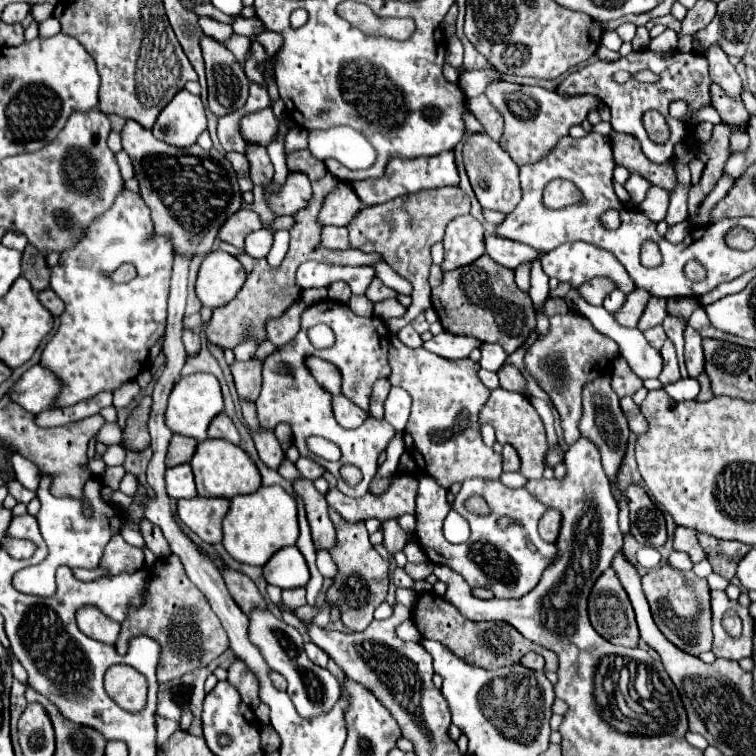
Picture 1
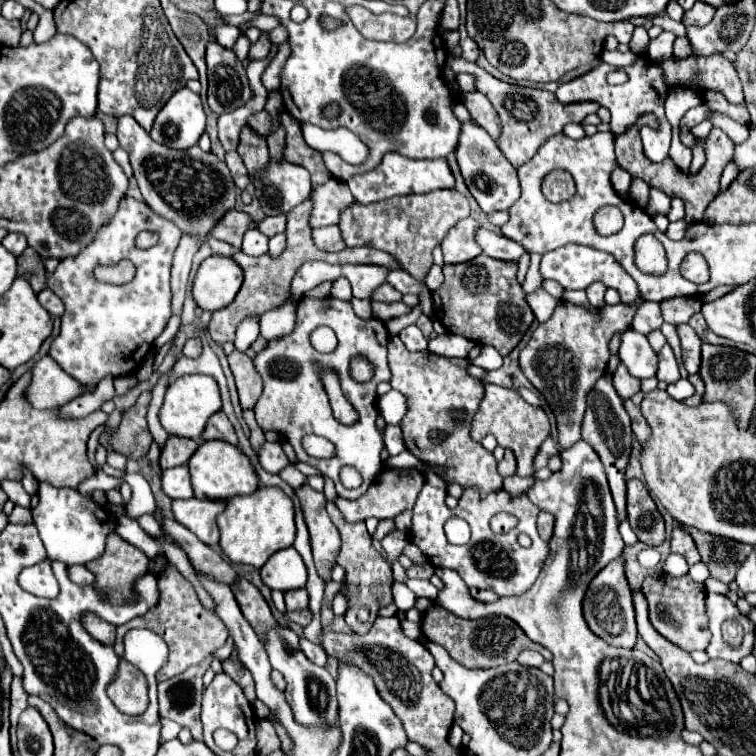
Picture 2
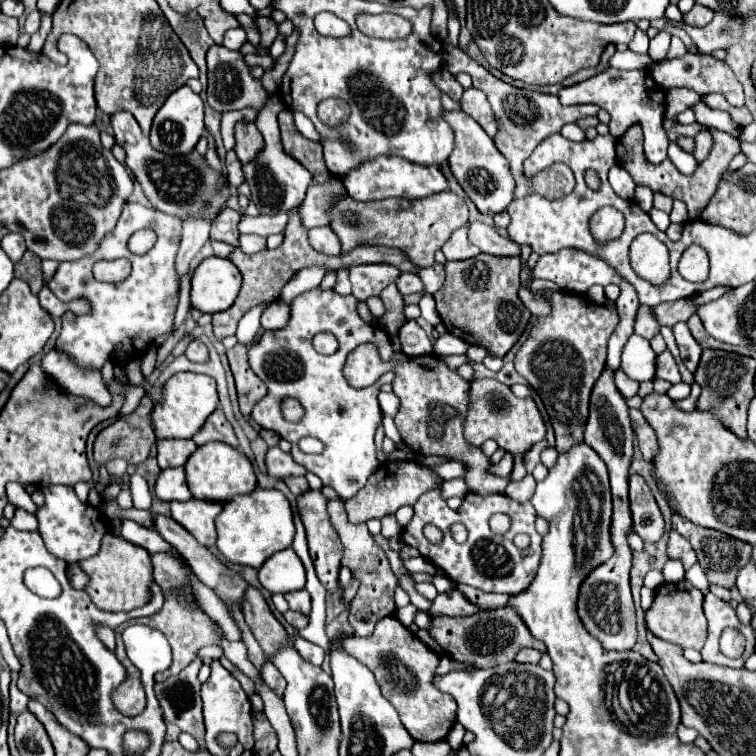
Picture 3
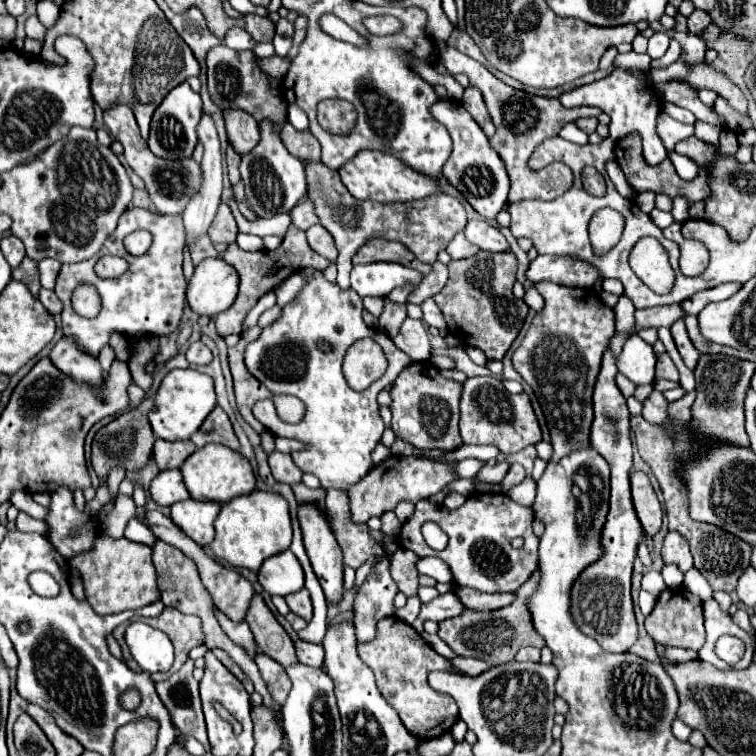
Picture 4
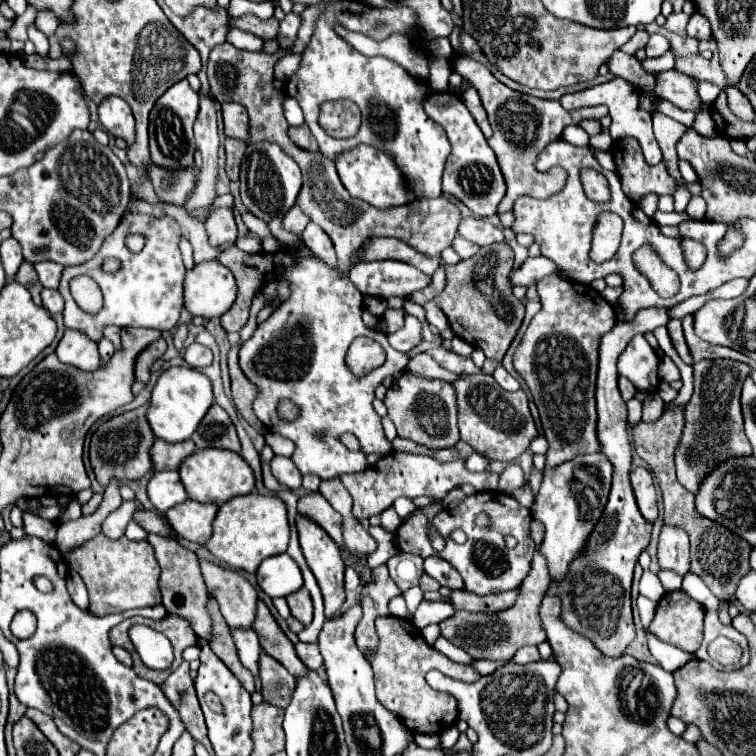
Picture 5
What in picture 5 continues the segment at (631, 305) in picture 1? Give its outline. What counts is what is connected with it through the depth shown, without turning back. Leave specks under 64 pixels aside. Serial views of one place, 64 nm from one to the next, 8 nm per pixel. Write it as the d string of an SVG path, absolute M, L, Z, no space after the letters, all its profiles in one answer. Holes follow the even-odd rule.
M560 274L546 276L536 286L542 308L532 318L514 352L514 370L524 378L538 406L542 430L548 440L544 470L550 470L580 454L600 452L594 398L598 342L616 324L616 312L592 286L576 284Z

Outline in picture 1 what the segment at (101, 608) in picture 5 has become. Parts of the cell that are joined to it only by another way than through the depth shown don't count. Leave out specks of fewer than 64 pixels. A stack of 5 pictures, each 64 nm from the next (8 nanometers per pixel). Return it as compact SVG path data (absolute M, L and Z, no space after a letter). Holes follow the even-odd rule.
M114 534L106 544L104 556L98 568L106 570L108 576L118 576L122 572L136 572L144 566L144 552L136 546L130 546L120 534Z

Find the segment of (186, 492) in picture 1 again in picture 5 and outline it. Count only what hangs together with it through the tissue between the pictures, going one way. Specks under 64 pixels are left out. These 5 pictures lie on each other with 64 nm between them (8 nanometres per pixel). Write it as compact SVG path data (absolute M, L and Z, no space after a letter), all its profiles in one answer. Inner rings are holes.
M156 472L148 482L148 498L158 512L168 512L172 506L188 500L178 472Z

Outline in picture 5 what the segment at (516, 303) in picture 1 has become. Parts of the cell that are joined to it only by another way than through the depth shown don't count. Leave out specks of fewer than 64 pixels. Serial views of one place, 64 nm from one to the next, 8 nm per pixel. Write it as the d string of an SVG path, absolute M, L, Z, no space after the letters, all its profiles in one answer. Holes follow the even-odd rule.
M502 242L484 246L476 256L462 260L456 266L444 266L446 288L434 298L436 306L446 314L454 334L470 342L474 348L480 348L486 358L494 358L498 362L504 358L524 318L524 304L514 298L512 286L508 284L512 260L514 252L510 244Z

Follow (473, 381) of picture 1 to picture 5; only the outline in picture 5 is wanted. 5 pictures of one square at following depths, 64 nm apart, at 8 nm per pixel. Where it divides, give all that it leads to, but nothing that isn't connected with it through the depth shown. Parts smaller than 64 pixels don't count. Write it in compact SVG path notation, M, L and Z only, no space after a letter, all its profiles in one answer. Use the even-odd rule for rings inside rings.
M400 374L390 384L384 404L400 438L408 438L428 448L448 448L460 440L456 424L456 392L450 382L422 380L412 374Z

